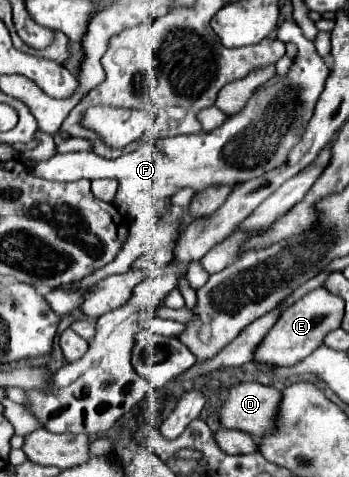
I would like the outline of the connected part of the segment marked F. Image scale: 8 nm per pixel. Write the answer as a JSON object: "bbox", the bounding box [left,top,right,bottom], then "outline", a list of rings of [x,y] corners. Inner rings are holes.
{"bbox":[24,22,330,210],"outline":[[[280,22],[278,38],[282,42],[294,42],[298,46],[298,54],[294,56],[288,74],[280,78],[280,84],[278,76],[274,76],[270,82],[254,90],[244,110],[228,116],[220,128],[206,134],[200,132],[152,140],[152,124],[149,124],[149,129],[140,140],[126,145],[134,144],[136,148],[116,160],[106,160],[92,152],[74,152],[58,154],[46,162],[24,162],[24,166],[34,176],[52,182],[114,178],[118,180],[118,192],[114,198],[114,206],[118,210],[124,210],[124,202],[128,200],[166,202],[182,188],[190,188],[194,194],[200,194],[202,190],[214,186],[234,188],[242,182],[248,182],[250,178],[258,178],[282,166],[290,150],[300,142],[300,130],[304,130],[306,122],[312,118],[314,106],[324,90],[324,82],[330,70],[326,62],[318,56],[314,44],[302,36],[302,30],[296,22]]]}

